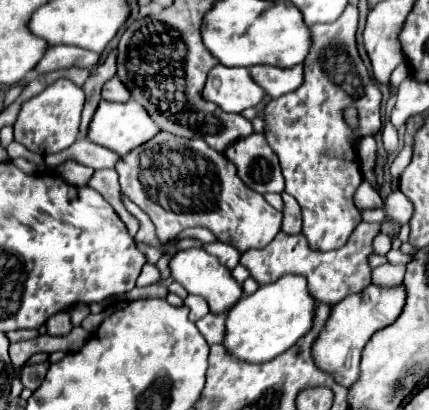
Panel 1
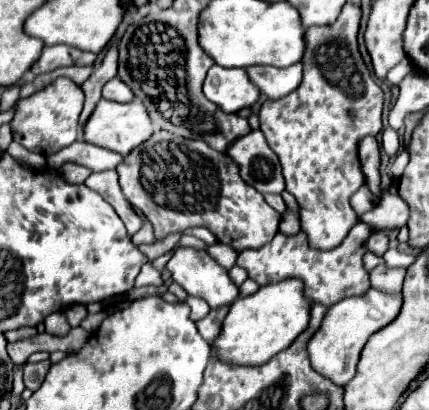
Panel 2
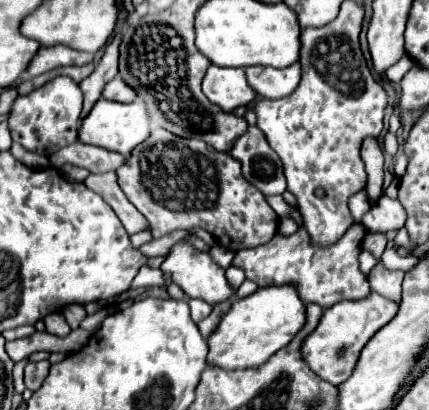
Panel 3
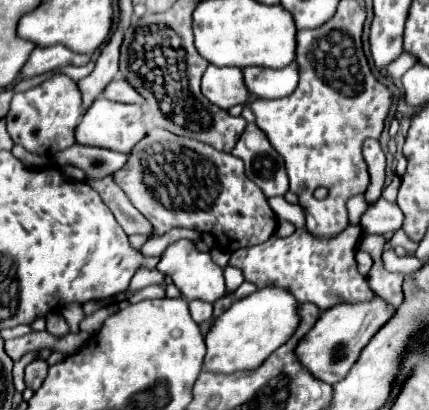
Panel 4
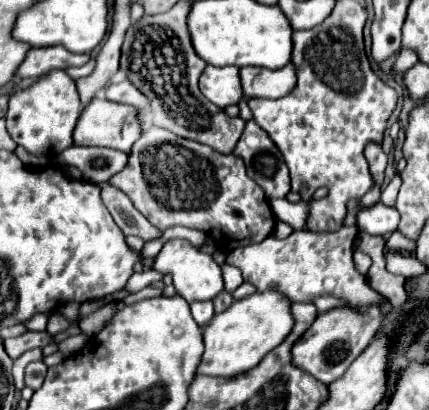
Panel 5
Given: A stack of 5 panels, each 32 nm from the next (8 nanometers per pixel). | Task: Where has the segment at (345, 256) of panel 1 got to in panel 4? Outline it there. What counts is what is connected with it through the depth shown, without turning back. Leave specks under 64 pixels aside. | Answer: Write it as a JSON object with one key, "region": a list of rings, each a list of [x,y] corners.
{"region":[[[348,226],[332,238],[318,238],[308,230],[296,230],[288,238],[272,236],[256,246],[238,248],[230,256],[230,264],[244,272],[244,278],[262,288],[284,288],[294,294],[300,302],[312,302],[320,310],[328,310],[340,302],[366,302],[376,294],[370,290],[368,280],[356,270],[356,242],[362,230],[358,226]]]}

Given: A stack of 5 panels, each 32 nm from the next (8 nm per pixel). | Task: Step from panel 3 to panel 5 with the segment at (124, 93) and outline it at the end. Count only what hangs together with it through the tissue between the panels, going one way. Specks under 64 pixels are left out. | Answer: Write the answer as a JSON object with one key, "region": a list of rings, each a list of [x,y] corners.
{"region":[[[124,80],[124,82],[118,82],[118,84],[110,84],[106,88],[106,98],[114,100],[114,102],[128,104],[128,106],[134,106],[134,108],[150,106],[146,96],[140,94],[140,90],[130,80]]]}

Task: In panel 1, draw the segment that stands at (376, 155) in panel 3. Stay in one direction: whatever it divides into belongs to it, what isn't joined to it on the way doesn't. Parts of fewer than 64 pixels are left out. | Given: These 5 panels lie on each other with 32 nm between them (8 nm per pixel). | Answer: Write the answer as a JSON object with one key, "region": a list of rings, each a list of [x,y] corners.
{"region":[[[364,136],[358,144],[358,158],[360,158],[360,168],[364,172],[364,178],[372,184],[374,190],[378,190],[376,182],[376,140],[374,136]]]}

